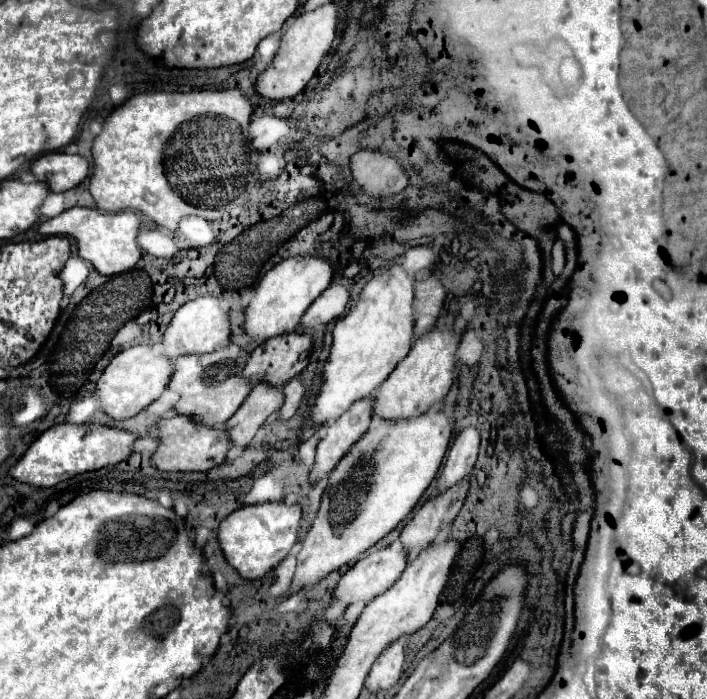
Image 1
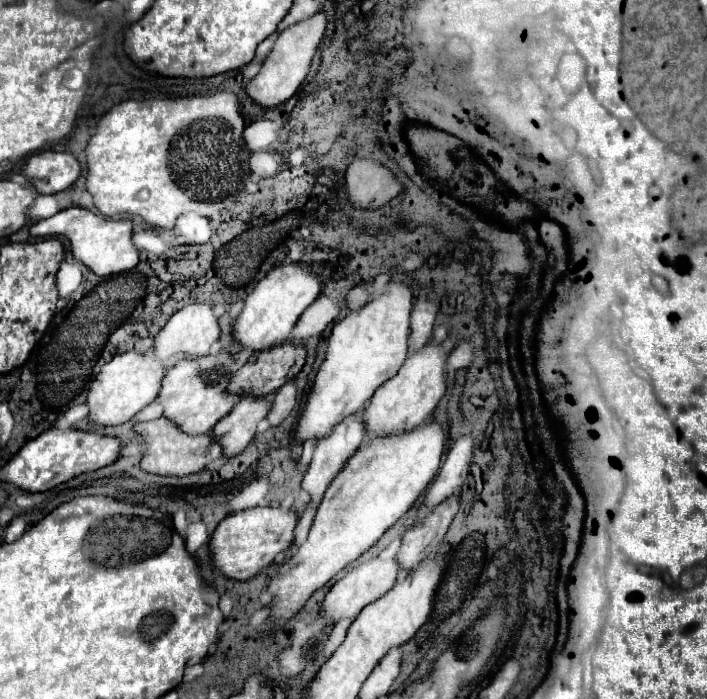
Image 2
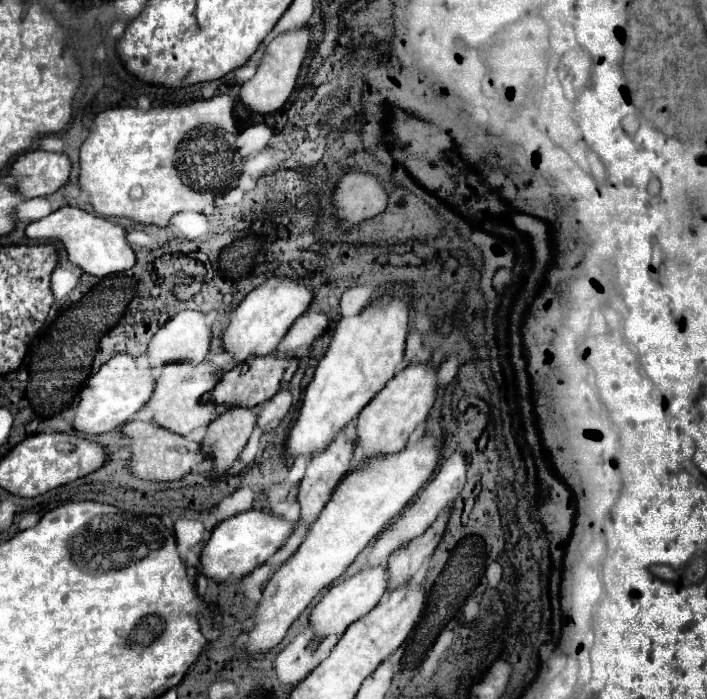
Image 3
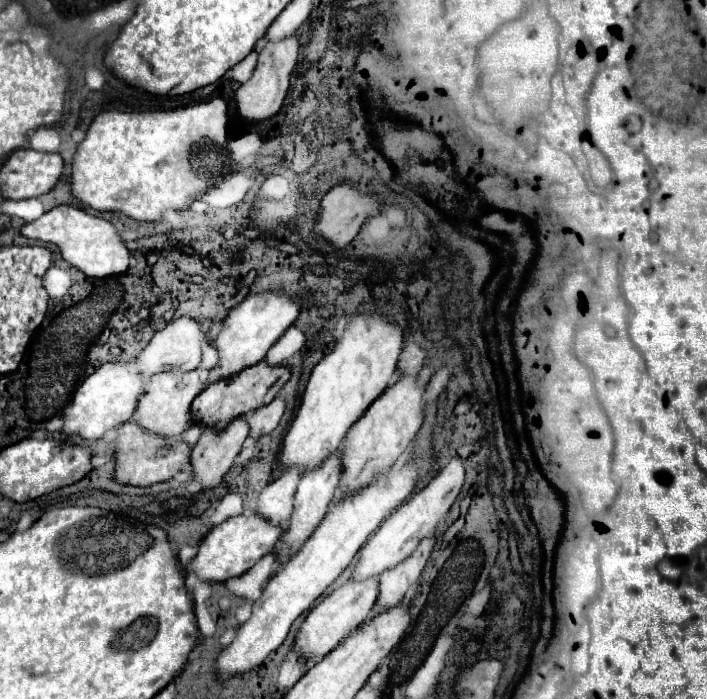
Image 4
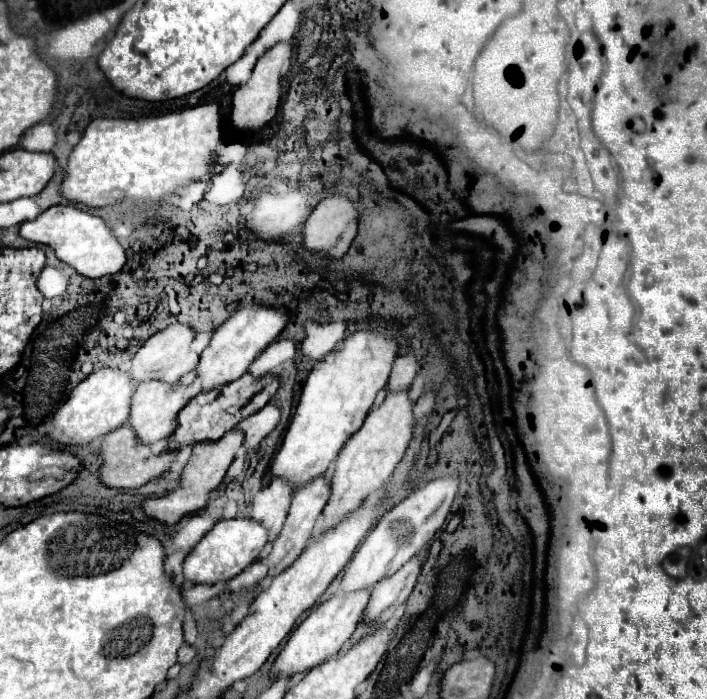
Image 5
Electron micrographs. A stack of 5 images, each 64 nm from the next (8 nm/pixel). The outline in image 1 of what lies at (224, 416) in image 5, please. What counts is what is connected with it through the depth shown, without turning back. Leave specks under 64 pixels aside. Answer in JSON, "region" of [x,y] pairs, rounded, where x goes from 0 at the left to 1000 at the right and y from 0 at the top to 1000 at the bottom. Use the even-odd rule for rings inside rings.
{"region":[[[427,475],[390,481],[368,492],[348,518],[345,541],[399,552],[419,541],[438,515],[441,484]]]}

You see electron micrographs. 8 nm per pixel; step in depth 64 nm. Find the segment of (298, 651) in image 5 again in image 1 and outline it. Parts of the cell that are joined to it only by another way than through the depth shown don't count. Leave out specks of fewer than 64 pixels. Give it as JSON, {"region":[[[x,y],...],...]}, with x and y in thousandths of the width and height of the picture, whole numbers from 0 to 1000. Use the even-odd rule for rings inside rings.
{"region":[[[559,774],[557,781],[549,781],[549,784],[540,784],[540,787],[532,787],[521,795],[515,795],[512,801],[506,801],[484,827],[481,833],[475,835],[472,841],[472,858],[478,861],[487,861],[489,867],[501,864],[501,861],[512,861],[512,858],[526,858],[532,856],[535,850],[546,847],[563,827],[566,821],[571,818],[574,813],[574,790],[569,784],[566,774]]]}

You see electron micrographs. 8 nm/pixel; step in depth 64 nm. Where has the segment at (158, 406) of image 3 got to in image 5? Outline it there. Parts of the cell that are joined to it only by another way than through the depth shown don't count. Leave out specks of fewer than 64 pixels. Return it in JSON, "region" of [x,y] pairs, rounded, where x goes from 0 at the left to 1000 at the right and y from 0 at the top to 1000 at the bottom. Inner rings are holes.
{"region":[[[223,544],[195,549],[192,561],[187,567],[187,575],[184,575],[184,595],[181,595],[181,607],[192,618],[192,629],[198,629],[201,635],[218,635],[223,629],[238,627],[249,612],[249,592],[266,575],[263,558],[266,558],[266,552],[232,549]]]}

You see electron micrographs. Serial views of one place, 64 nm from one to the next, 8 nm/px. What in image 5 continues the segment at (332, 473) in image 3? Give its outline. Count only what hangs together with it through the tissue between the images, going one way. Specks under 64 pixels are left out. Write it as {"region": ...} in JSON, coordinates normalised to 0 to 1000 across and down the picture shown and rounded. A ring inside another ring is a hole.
{"region":[[[461,681],[441,687],[438,692],[427,695],[427,698],[416,707],[413,721],[410,721],[407,741],[405,741],[405,747],[402,747],[402,755],[399,755],[399,761],[393,764],[393,770],[388,773],[385,790],[371,801],[371,804],[379,810],[379,824],[382,824],[382,827],[393,824],[402,813],[407,813],[407,810],[424,795],[424,790],[430,787],[433,775],[436,775],[438,767],[441,767],[441,758],[444,758],[444,753],[447,753],[447,744],[453,741],[453,732],[455,732],[455,727],[458,727],[458,721],[461,721],[464,710],[467,710],[467,687],[464,687]]]}

